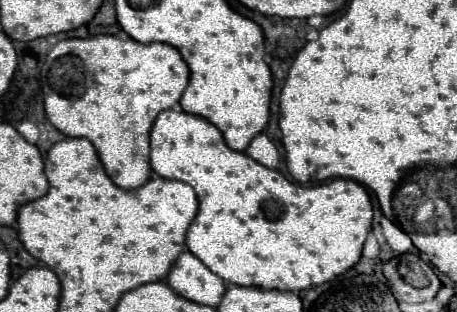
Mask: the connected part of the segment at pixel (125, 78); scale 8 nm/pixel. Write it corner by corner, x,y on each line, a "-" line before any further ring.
97,35
89,39
63,39
45,55
45,77
51,93
45,97
47,119
67,137
85,137
93,143
109,179
121,189
135,189
149,177
149,127
153,119
179,101
187,67
179,51
167,43
137,43
133,39
117,39

